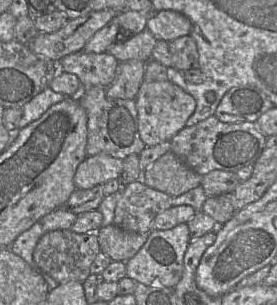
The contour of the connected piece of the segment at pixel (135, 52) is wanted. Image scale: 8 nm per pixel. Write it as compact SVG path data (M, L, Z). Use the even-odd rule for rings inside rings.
M147 29L128 38L119 40L107 49L107 53L119 62L139 60L147 62L152 57L154 46L158 40Z

